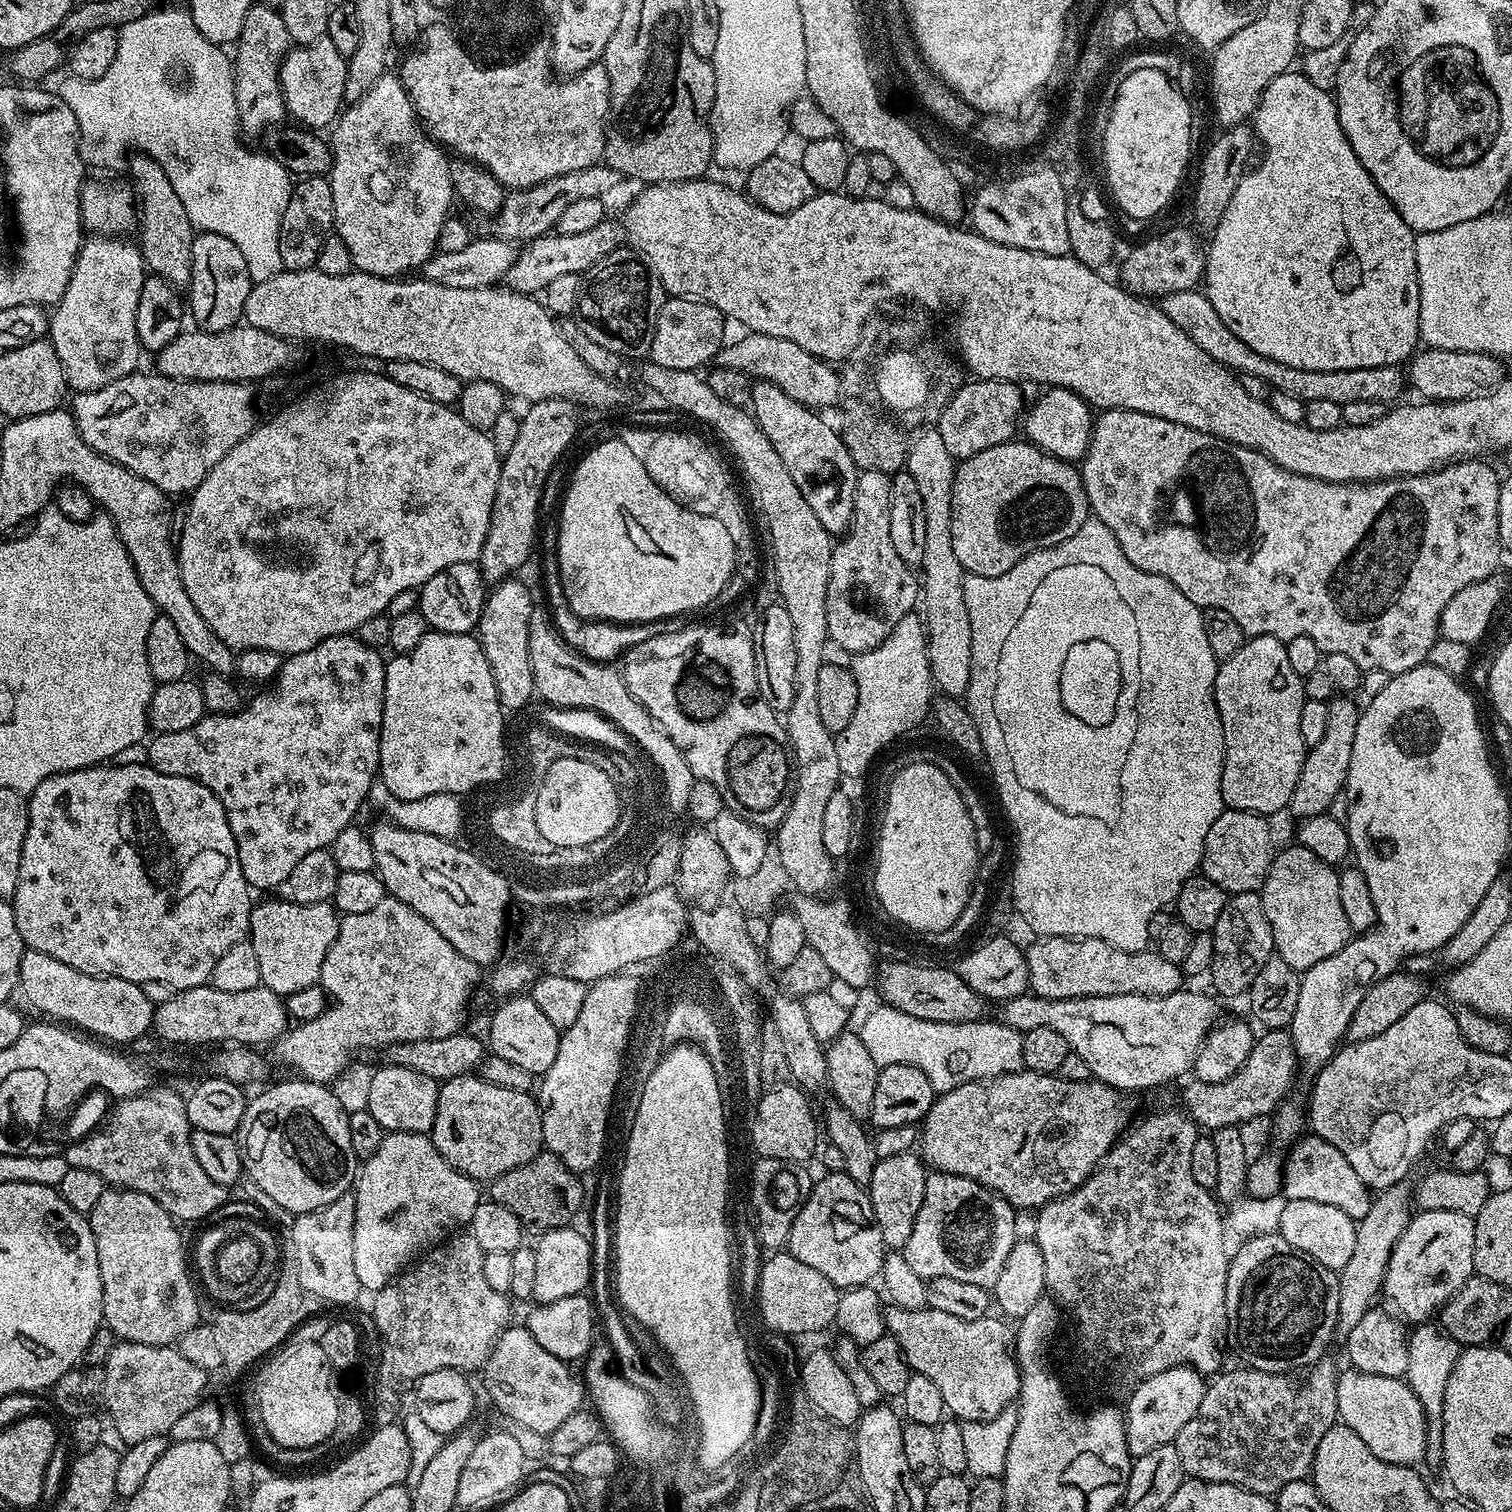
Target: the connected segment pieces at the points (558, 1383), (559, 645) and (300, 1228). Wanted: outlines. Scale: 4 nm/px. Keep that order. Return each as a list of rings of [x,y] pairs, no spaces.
[[[509,1326],[493,1344],[482,1375],[493,1406],[502,1415],[509,1416],[513,1425],[547,1434],[556,1430],[565,1418],[570,1418],[586,1400],[581,1377],[576,1377],[568,1368],[571,1367],[565,1361],[554,1358],[550,1350],[538,1346],[528,1327]]]
[[[544,606],[533,607],[530,614],[530,666],[539,699],[561,710],[583,708],[597,712],[621,728],[622,694],[608,690],[608,686],[626,686],[623,675],[617,669],[615,672],[612,668],[603,668],[575,651],[577,649],[557,632],[549,609]]]
[[[349,1190],[342,1198],[334,1198],[326,1206],[313,1212],[301,1212],[290,1229],[296,1239],[296,1250],[300,1261],[300,1280],[312,1292],[327,1296],[334,1306],[352,1304],[362,1289],[358,1273],[354,1271],[354,1218],[356,1217],[356,1193]]]

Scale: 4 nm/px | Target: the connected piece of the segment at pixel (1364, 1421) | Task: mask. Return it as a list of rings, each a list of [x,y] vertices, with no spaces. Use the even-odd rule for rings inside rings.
[[[1346,1368],[1337,1375],[1335,1390],[1339,1421],[1354,1430],[1375,1457],[1396,1465],[1416,1466],[1427,1455],[1427,1420],[1421,1403],[1401,1377],[1366,1374]]]

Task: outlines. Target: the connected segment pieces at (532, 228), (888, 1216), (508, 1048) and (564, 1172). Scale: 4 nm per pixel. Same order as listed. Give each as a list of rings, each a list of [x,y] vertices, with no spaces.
[[[601,162],[594,166],[586,166],[586,170],[570,170],[570,174],[562,174],[558,178],[550,178],[541,184],[529,188],[518,188],[505,195],[500,209],[491,221],[491,231],[499,239],[513,242],[527,242],[539,236],[549,235],[555,229],[559,215],[578,198],[604,198],[611,188],[622,183],[620,173]]]
[[[915,1151],[877,1159],[866,1191],[874,1206],[878,1230],[882,1230],[885,1249],[903,1250],[906,1242],[910,1242],[910,1230],[914,1230],[914,1218],[918,1218],[918,1210],[922,1207],[922,1194],[926,1194],[927,1177],[926,1165]]]
[[[521,994],[497,1004],[500,1005],[488,1024],[488,1038],[486,1037],[494,1055],[506,1058],[506,1062],[523,1066],[526,1071],[533,1074],[542,1074],[550,1070],[554,1057],[558,1055],[561,1029],[554,1027],[546,1019],[546,1014],[542,1014],[542,1010],[534,1006],[531,995]]]
[[[542,1150],[534,1158],[530,1158],[530,1162],[526,1162],[522,1166],[514,1166],[514,1170],[506,1170],[506,1174],[502,1174],[497,1180],[491,1181],[487,1185],[486,1192],[490,1195],[491,1203],[506,1206],[506,1210],[514,1213],[514,1218],[518,1218],[518,1222],[524,1227],[525,1233],[539,1234],[546,1230],[554,1230],[562,1228],[573,1223],[572,1215],[580,1208],[580,1203],[584,1200],[584,1188],[580,1185],[581,1177],[577,1173],[569,1170],[553,1152]]]

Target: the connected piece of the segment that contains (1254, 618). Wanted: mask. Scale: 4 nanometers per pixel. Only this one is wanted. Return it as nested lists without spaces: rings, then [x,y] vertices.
[[[1109,408],[1095,417],[1092,437],[1078,471],[1091,515],[1110,526],[1110,534],[1114,534],[1114,538],[1118,538],[1118,546],[1122,546],[1122,554],[1126,554],[1138,570],[1146,570],[1174,582],[1174,586],[1178,586],[1178,590],[1182,590],[1182,594],[1186,594],[1186,598],[1190,598],[1190,602],[1197,604],[1201,610],[1226,610],[1226,614],[1242,626],[1245,637],[1273,636],[1285,642],[1299,636],[1314,638],[1321,653],[1347,654],[1351,660],[1358,662],[1361,670],[1377,668],[1394,677],[1427,661],[1430,646],[1434,646],[1440,636],[1442,610],[1446,610],[1450,598],[1454,598],[1458,590],[1466,590],[1466,586],[1488,579],[1500,564],[1502,549],[1498,534],[1498,494],[1502,476],[1484,462],[1480,458],[1465,458],[1420,476],[1335,484],[1313,476],[1299,476],[1278,466],[1261,452],[1190,430],[1190,426],[1134,410]]]

